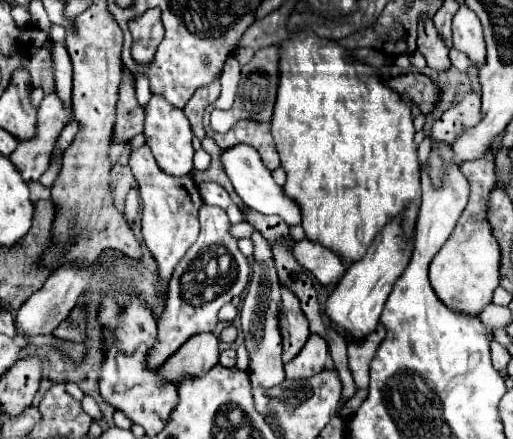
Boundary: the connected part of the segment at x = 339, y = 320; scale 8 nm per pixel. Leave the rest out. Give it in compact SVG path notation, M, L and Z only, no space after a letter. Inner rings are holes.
M392 220L378 236L376 242L368 248L368 254L364 260L354 262L348 266L344 278L340 284L330 292L326 306L324 306L324 316L338 328L344 330L348 342L362 342L370 332L376 330L380 322L380 314L384 308L384 302L396 282L396 278L404 272L406 264L410 262L414 242L404 242L402 240L402 230L400 230L400 220Z

